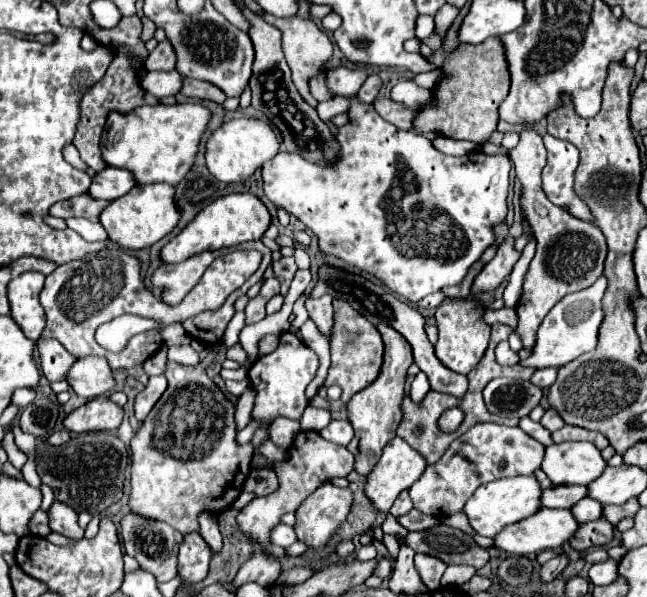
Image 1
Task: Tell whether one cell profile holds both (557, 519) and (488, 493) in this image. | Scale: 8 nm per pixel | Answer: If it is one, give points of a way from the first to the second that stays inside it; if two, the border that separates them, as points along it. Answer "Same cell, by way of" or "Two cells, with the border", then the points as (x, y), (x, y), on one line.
Two cells, with the border (493, 538), (499, 535), (503, 528), (535, 515), (535, 512), (541, 506)

